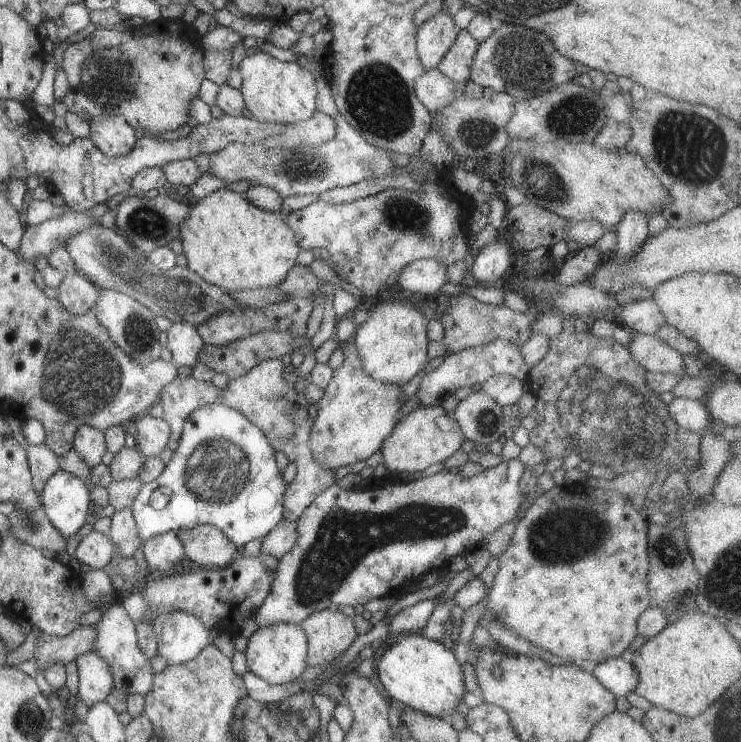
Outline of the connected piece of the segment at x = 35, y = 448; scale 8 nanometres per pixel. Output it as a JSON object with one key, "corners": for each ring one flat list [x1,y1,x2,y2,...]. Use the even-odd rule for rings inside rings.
{"corners":[[40,443,36,445,27,445,26,459,32,478,32,487,40,496,40,490,43,488,43,483,58,469,58,456,52,450,49,450,49,447,45,446,45,443]]}

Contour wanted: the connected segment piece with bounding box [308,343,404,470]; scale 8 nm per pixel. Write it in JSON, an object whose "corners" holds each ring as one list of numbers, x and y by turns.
{"corners":[[353,343,345,344,341,350,343,355,341,366,333,371,331,380,324,386,321,398,316,402,318,408,308,436,308,450,312,452,312,457,323,470,335,470,346,464,352,465,380,450,383,439,393,430,398,420,398,410,404,402,401,398,403,385,373,380,362,371]]}

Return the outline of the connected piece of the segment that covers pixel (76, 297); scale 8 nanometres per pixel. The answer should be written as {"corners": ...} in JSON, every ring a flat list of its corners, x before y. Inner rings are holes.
{"corners":[[79,272,65,274,56,288,57,301,72,315,80,315,92,310,100,290]]}

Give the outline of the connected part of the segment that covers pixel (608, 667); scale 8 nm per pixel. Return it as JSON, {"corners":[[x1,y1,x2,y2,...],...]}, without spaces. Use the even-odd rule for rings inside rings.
{"corners":[[625,656,608,658,591,665,591,673,616,697,623,697,638,685,638,672]]}

